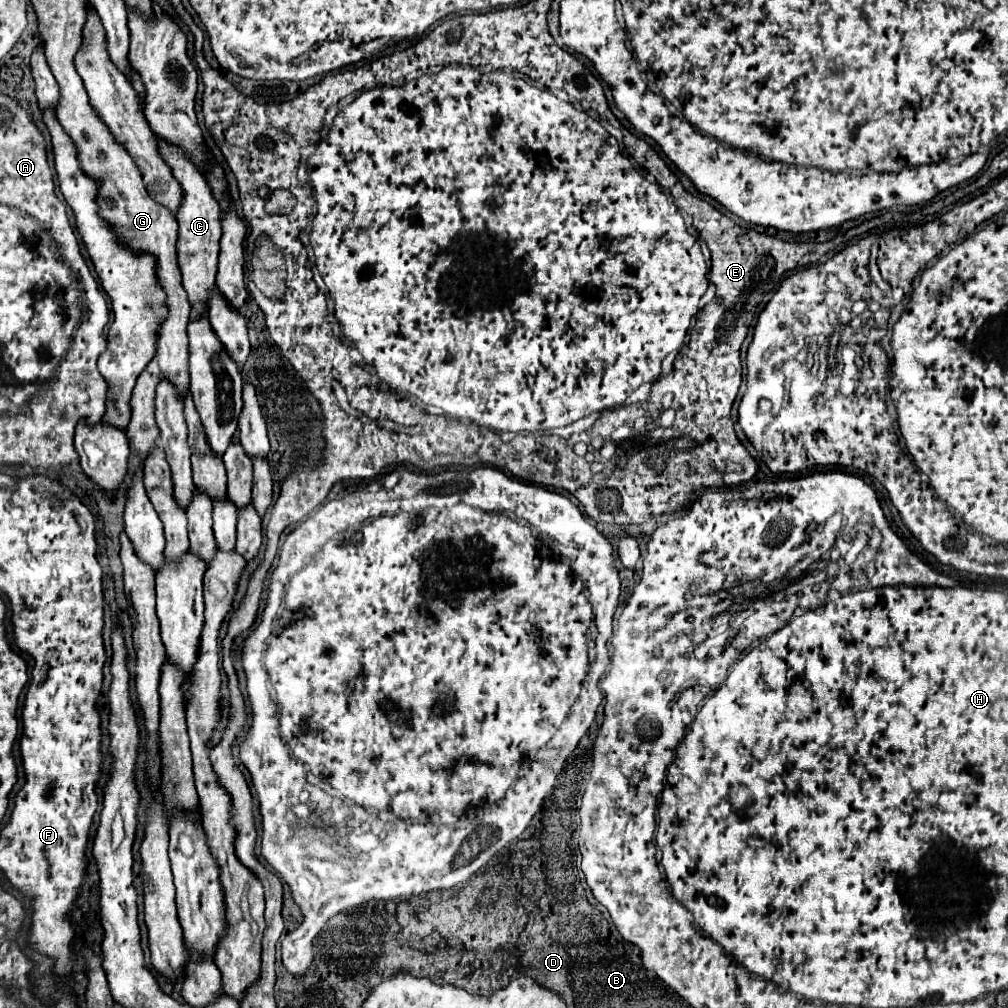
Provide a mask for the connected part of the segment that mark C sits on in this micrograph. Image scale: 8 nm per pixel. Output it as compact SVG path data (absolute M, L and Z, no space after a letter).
M159 141L159 153L169 163L175 179L183 187L183 205L177 213L177 223L179 223L177 255L183 273L183 287L191 303L191 319L197 319L199 313L207 307L209 293L215 287L217 255L219 255L219 239L221 239L221 207L217 205L217 201L213 201L213 193L209 191L205 177L193 167L193 163L187 159L187 155L181 149L167 145L165 141Z

